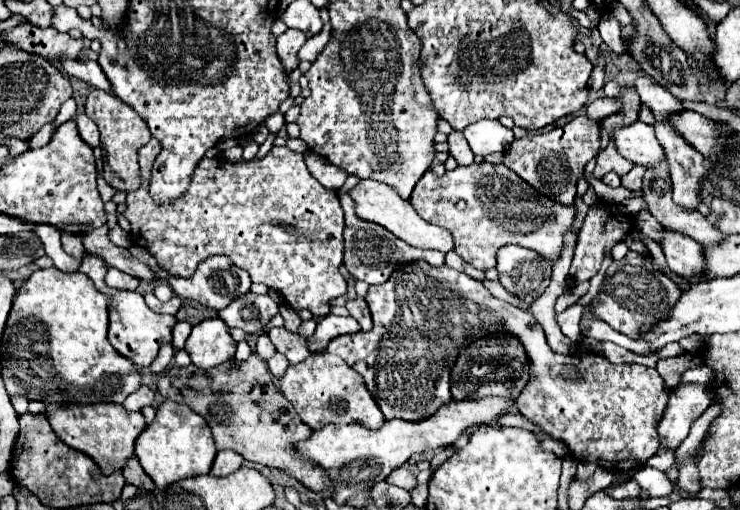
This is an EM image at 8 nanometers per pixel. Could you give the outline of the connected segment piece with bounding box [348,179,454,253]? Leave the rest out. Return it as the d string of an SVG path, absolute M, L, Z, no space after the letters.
M364 179L360 181L358 185L354 185L350 191L350 197L354 201L354 209L356 209L356 215L364 221L372 221L372 223L378 223L382 227L386 227L388 231L392 231L398 239L406 241L408 245L412 247L418 247L418 249L438 249L442 253L454 249L454 243L452 243L452 237L448 235L448 231L444 231L442 227L436 227L436 225L430 225L426 223L410 205L410 201L404 201L400 199L400 195L396 195L396 191L392 191L392 187L384 185L384 183L376 183L372 179Z

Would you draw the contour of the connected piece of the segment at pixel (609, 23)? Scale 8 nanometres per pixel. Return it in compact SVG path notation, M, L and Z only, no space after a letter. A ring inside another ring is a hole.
M604 15L602 21L598 23L598 31L602 41L616 53L616 55L624 55L622 51L622 37L620 37L620 25L612 15Z

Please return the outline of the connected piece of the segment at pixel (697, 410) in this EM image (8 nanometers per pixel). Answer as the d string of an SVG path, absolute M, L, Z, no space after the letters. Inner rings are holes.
M680 383L674 387L658 425L660 443L676 449L686 439L690 425L706 411L714 397L716 395L710 385Z

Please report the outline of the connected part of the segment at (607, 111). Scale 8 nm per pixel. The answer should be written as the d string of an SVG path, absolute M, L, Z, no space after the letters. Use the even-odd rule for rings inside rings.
M608 97L596 99L594 103L590 103L586 107L588 117L592 117L596 121L602 121L602 119L606 119L612 113L620 113L620 109L622 109L622 101L620 99L608 99Z

